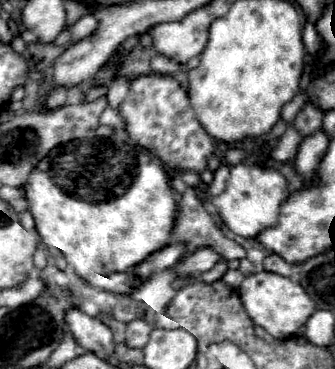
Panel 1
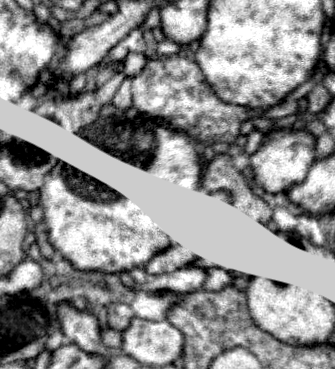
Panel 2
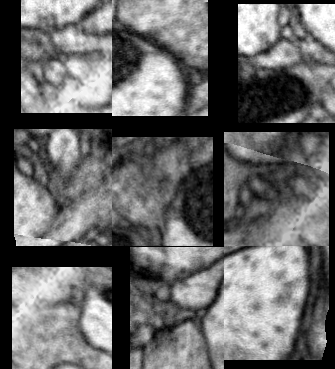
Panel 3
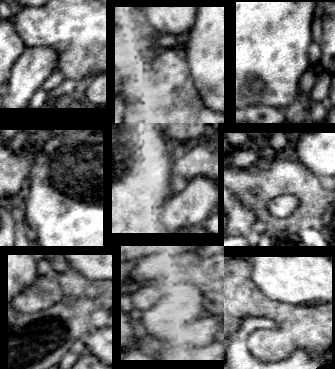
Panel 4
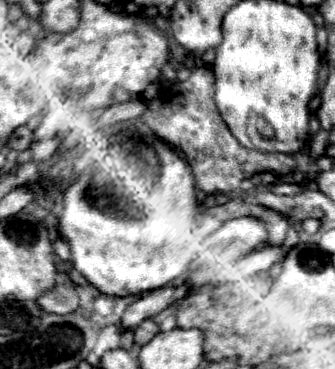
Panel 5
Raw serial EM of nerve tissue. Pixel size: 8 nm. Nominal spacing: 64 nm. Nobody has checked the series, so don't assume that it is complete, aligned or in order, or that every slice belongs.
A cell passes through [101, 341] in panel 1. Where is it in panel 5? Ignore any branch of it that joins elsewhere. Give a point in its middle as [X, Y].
[121, 368]

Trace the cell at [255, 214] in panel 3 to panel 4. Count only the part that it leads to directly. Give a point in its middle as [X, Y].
[243, 159]

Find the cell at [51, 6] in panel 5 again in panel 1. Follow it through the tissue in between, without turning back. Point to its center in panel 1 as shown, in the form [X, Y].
[44, 14]

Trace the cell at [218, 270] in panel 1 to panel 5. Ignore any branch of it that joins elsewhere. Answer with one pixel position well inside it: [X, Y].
[259, 261]

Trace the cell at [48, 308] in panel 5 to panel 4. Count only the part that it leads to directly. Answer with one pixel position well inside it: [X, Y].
[46, 292]

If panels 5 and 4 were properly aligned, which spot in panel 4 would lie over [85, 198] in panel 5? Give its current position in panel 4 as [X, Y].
[49, 182]

